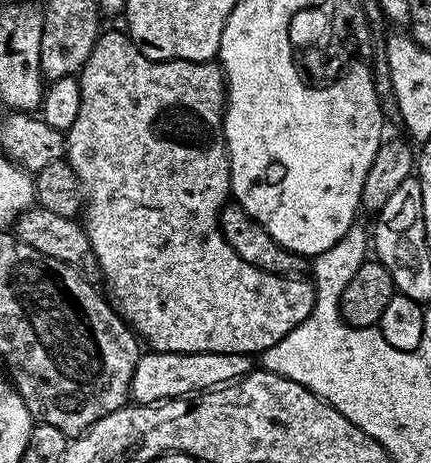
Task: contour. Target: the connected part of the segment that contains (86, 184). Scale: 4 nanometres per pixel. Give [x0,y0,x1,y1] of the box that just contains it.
[65,30,317,356]

